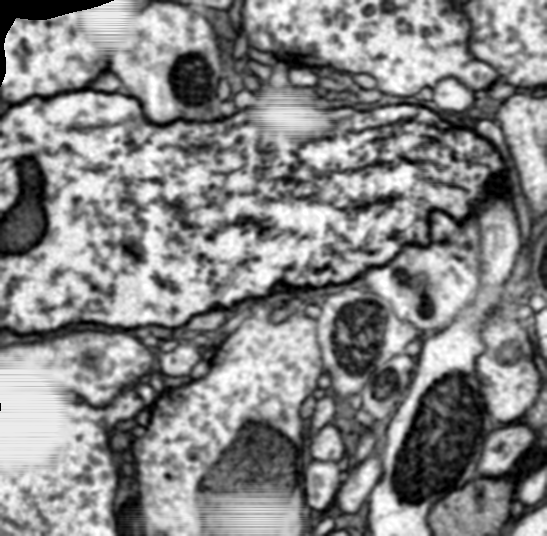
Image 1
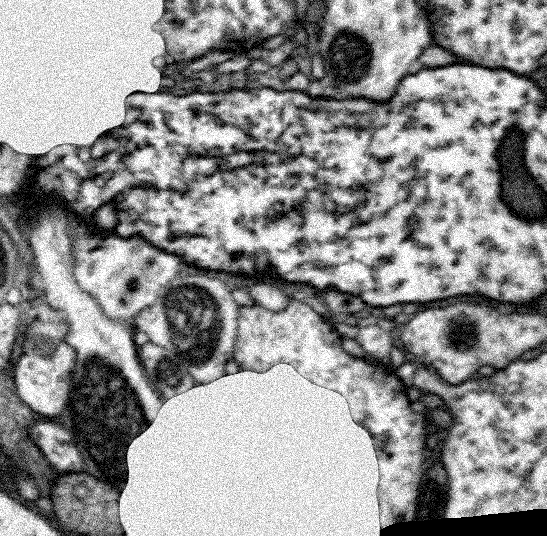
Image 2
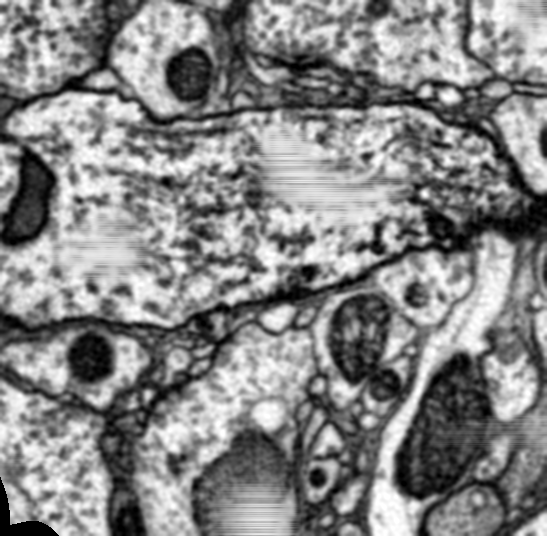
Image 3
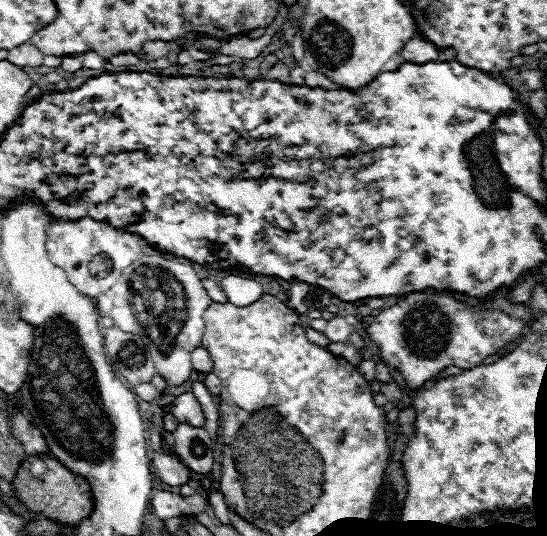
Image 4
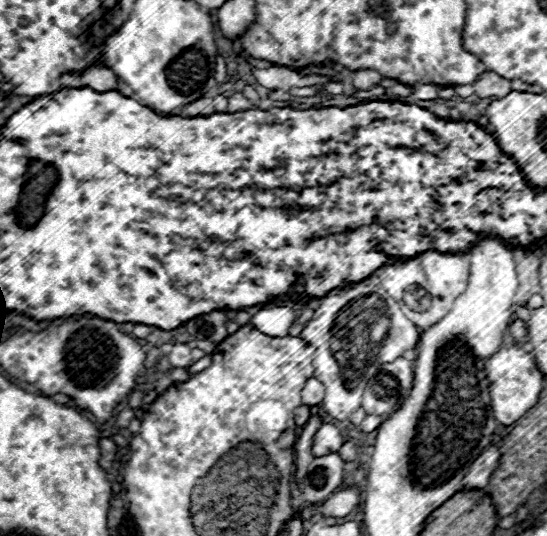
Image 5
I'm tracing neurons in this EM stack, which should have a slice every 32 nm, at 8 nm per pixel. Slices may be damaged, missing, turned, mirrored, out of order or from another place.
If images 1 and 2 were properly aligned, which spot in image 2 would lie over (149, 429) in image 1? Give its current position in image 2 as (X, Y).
(406, 406)

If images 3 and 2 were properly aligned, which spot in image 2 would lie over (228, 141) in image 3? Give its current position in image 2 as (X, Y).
(314, 122)

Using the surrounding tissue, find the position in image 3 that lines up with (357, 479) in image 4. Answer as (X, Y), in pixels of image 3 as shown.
(158, 507)

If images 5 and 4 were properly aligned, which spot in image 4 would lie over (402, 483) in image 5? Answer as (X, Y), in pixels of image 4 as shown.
(113, 452)

